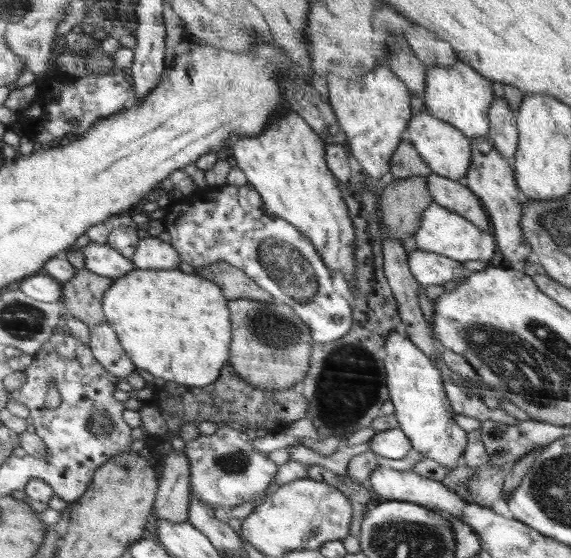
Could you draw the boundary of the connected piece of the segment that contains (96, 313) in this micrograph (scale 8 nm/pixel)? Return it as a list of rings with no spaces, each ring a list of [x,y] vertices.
[[[82,268],[70,281],[61,286],[61,302],[66,314],[74,320],[82,320],[89,328],[106,323],[103,313],[104,293],[114,284],[109,276],[100,276]]]

